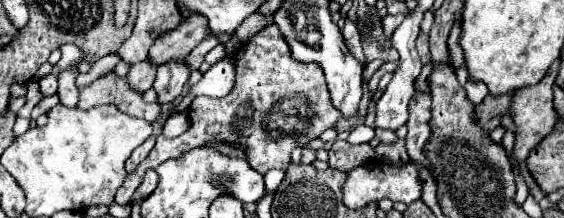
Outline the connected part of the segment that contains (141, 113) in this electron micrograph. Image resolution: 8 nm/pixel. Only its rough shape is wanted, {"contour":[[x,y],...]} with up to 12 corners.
{"contour":[[107,73],[81,89],[79,109],[115,105],[119,111],[157,121],[159,105],[147,105],[125,79]]}

